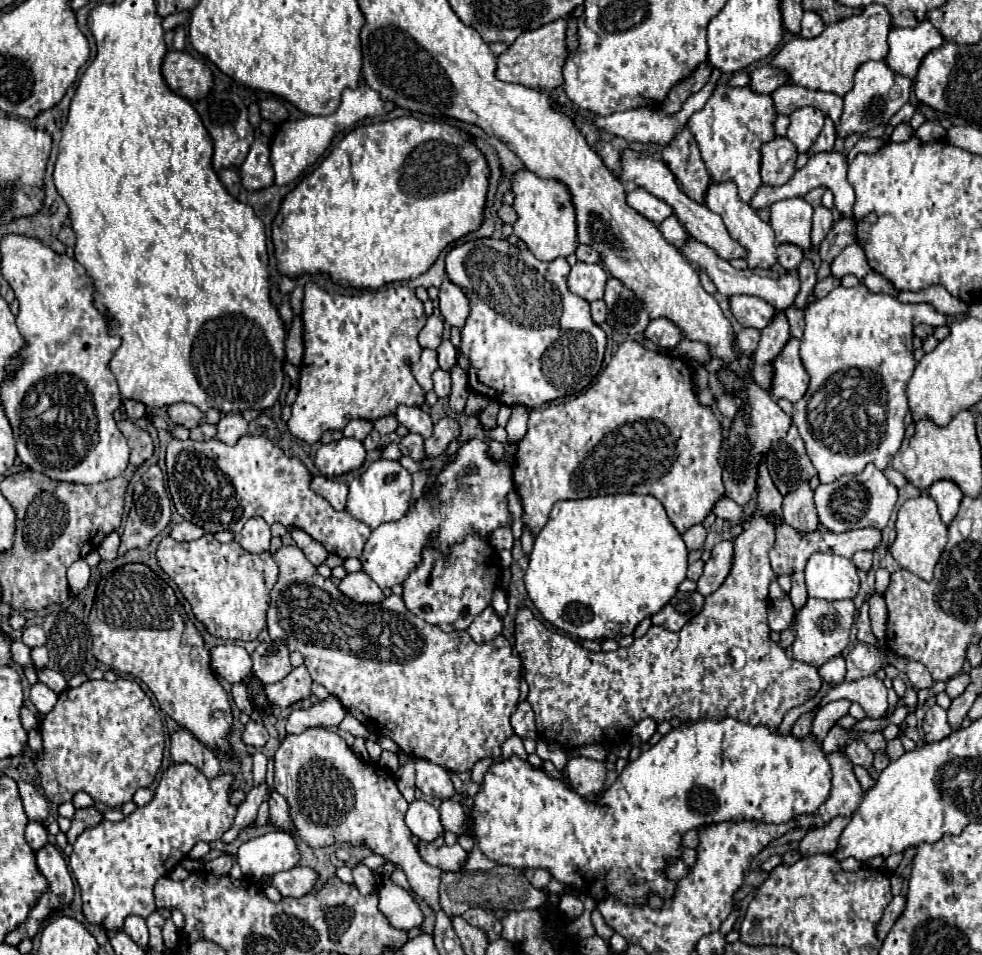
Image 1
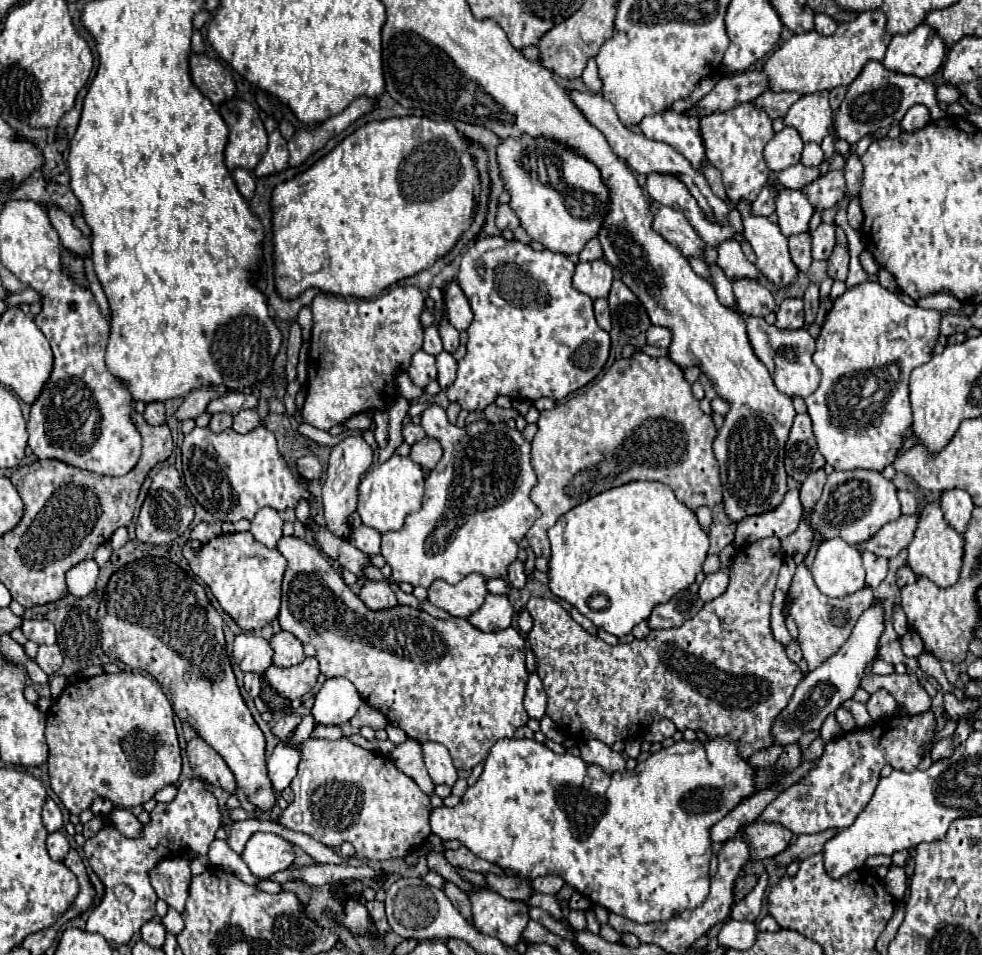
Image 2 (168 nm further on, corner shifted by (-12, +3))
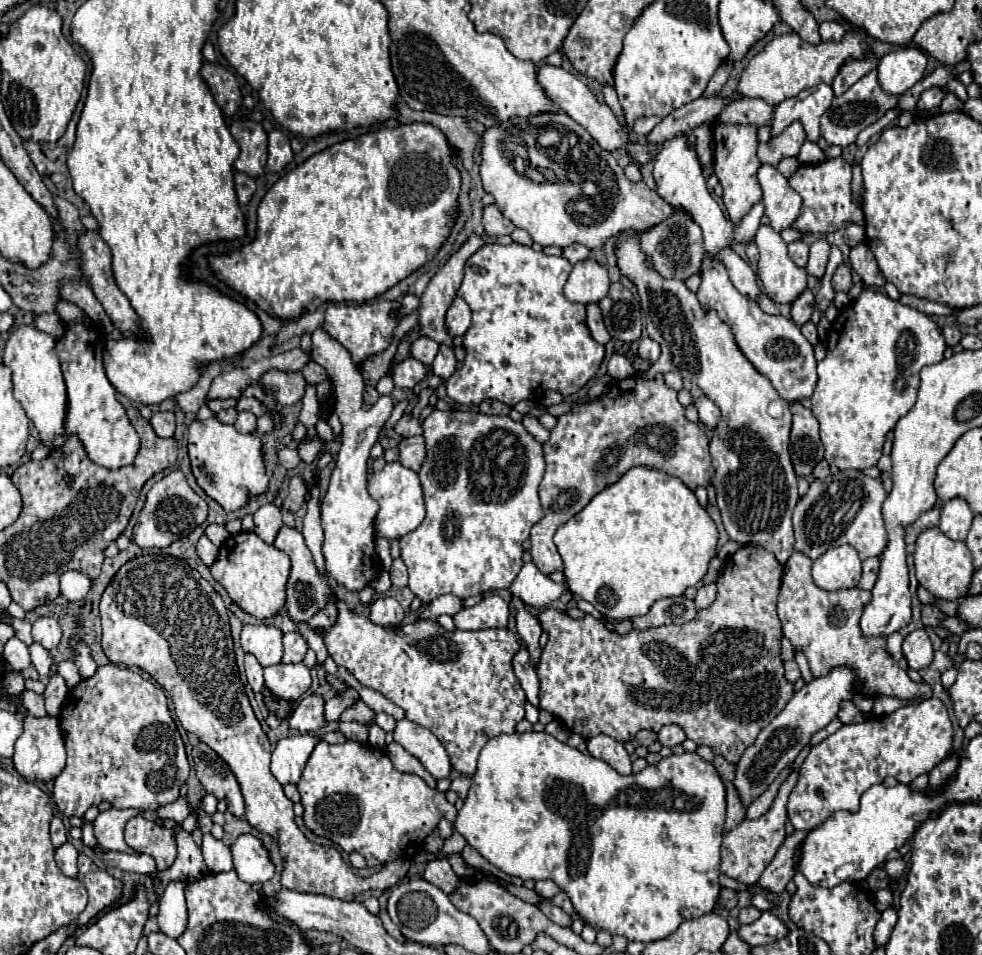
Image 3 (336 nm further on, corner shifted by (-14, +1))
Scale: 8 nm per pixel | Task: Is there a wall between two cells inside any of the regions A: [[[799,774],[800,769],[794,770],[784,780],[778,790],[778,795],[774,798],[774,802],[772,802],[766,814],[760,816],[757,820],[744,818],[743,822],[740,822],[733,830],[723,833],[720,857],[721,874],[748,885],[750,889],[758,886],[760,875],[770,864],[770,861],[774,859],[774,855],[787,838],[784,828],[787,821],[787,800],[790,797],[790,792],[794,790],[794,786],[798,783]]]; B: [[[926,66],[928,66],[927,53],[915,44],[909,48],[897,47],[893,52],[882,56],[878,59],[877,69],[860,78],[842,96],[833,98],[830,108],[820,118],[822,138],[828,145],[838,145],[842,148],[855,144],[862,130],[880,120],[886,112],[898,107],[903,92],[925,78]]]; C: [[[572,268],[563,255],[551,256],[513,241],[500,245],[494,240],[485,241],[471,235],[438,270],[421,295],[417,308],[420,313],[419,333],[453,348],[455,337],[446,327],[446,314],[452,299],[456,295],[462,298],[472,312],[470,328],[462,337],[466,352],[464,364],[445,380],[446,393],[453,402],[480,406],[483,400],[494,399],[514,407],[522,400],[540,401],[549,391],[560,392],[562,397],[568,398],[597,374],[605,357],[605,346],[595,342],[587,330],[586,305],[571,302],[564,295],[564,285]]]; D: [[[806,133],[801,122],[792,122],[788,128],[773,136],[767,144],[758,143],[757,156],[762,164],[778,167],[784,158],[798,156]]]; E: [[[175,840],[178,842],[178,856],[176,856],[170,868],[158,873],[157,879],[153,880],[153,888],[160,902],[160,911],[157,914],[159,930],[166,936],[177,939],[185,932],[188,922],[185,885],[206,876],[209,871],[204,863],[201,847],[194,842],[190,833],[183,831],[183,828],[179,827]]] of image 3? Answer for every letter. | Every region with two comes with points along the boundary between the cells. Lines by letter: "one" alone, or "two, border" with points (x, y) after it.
A: one
B: two, border (877, 69), (876, 76), (879, 85), (888, 93), (900, 95)
C: two, border (485, 241), (465, 262), (457, 294)
D: one
E: two, border (184, 885), (179, 880), (171, 881), (158, 898)

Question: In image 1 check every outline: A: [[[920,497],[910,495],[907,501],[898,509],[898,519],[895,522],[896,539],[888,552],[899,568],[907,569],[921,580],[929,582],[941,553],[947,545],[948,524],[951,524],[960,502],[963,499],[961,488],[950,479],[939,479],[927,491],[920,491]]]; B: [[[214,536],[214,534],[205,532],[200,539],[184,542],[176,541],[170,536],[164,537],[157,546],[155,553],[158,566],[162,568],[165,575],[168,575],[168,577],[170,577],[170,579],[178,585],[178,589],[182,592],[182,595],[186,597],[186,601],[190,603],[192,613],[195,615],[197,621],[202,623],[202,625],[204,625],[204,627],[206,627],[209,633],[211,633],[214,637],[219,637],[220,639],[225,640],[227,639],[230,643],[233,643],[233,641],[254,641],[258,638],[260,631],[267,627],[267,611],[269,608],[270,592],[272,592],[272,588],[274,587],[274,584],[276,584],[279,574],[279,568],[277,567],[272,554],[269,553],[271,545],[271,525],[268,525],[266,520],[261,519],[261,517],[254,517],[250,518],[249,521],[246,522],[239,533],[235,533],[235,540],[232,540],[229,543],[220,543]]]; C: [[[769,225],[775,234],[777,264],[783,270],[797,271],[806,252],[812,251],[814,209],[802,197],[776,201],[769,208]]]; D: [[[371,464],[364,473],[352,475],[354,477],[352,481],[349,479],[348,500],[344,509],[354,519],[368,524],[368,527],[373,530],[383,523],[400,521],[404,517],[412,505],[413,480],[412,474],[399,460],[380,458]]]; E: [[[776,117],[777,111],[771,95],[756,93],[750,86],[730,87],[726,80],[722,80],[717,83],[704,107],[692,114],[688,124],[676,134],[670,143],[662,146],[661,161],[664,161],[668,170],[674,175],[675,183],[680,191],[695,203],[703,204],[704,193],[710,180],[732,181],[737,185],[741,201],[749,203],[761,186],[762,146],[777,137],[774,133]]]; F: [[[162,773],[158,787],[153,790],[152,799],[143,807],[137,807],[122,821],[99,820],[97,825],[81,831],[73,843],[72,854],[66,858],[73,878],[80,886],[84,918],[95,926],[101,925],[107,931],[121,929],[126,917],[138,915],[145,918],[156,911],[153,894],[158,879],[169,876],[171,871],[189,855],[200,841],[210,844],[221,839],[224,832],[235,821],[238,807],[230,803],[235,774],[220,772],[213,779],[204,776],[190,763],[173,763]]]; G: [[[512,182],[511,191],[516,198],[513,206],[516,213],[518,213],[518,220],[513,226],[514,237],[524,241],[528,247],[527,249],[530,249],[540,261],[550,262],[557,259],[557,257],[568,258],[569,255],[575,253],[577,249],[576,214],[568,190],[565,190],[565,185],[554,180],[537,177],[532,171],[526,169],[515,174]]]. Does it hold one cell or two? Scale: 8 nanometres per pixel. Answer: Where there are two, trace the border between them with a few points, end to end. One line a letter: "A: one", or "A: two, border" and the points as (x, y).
A: two, border (926, 491), (935, 502), (939, 516), (947, 524)
B: two, border (234, 540), (249, 552), (268, 551)
C: two, border (777, 246), (790, 242), (799, 246), (805, 252)
D: one
E: two, border (688, 124), (687, 126), (699, 149), (703, 165), (711, 179)
F: one
G: one

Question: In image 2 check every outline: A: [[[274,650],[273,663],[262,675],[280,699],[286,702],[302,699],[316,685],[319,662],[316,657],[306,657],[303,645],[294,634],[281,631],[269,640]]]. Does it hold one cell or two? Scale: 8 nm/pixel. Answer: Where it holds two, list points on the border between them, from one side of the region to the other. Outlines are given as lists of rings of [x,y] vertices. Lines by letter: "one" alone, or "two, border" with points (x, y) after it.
A: two, border (306, 657), (295, 665), (287, 667), (275, 665), (273, 662)

